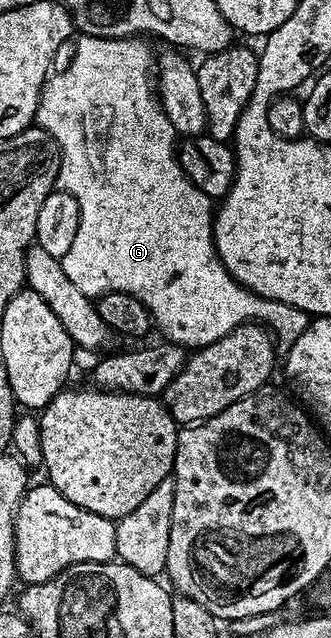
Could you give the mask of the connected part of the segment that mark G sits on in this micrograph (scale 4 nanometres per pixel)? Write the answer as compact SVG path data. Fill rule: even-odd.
M80 36L75 39L76 51L72 54L72 59L68 62L65 70L57 69L55 73L49 77L44 84L44 91L40 93L40 103L36 109L35 125L41 130L48 133L49 139L53 143L60 145L60 154L64 157L64 163L60 166L60 171L56 174L56 186L64 190L73 197L76 205L80 209L80 222L77 224L77 235L74 236L74 242L70 245L70 250L66 252L62 259L62 265L66 276L70 276L70 280L74 280L74 284L78 284L78 288L82 294L89 296L103 296L108 291L116 291L118 293L132 294L141 304L145 306L148 313L151 314L151 321L156 326L160 325L162 329L168 333L167 341L172 344L179 344L181 347L199 348L209 346L211 342L217 342L222 336L226 336L238 326L245 324L267 324L274 331L277 339L285 338L285 343L291 344L295 342L296 337L303 332L305 326L309 325L309 315L303 310L295 310L292 306L287 306L285 302L270 302L266 298L260 298L251 290L247 290L240 283L235 282L230 276L230 272L224 267L218 253L218 242L214 237L214 210L212 214L213 199L206 196L206 192L202 192L195 186L186 176L186 172L180 166L178 157L178 135L176 130L170 124L170 120L166 116L166 112L161 108L158 101L157 91L154 89L154 54L152 58L152 50L144 43L144 40L105 40L103 38L90 38ZM109 106L112 109L112 131L106 134L112 146L106 150L106 157L109 158L108 174L112 178L116 178L116 186L103 186L100 178L96 175L96 170L90 163L84 159L84 153L88 150L88 142L84 139L84 130L80 125L84 122L87 114L92 114L95 110L104 110Z

